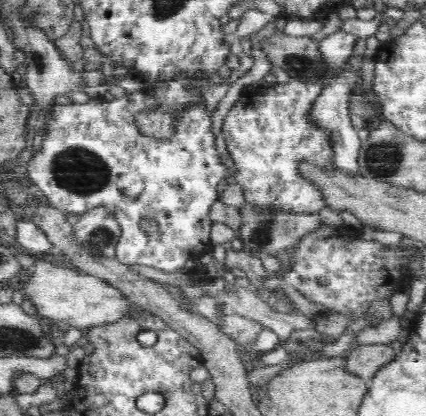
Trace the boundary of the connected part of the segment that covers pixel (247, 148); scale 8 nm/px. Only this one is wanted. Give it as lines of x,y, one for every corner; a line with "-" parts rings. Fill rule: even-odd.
342,30
335,31
320,42
320,57
324,57
320,78
290,78
288,84
276,84
272,90
262,94
260,100
252,100
250,89
244,89
236,106
228,112
222,134
230,158
234,160
234,168
240,174
236,176
236,184
242,188
246,202
257,210
316,214
326,208
320,186
300,174
300,162
305,161
317,168
335,166
330,131
312,121
312,104
319,98
328,74
340,70
352,56
357,39

